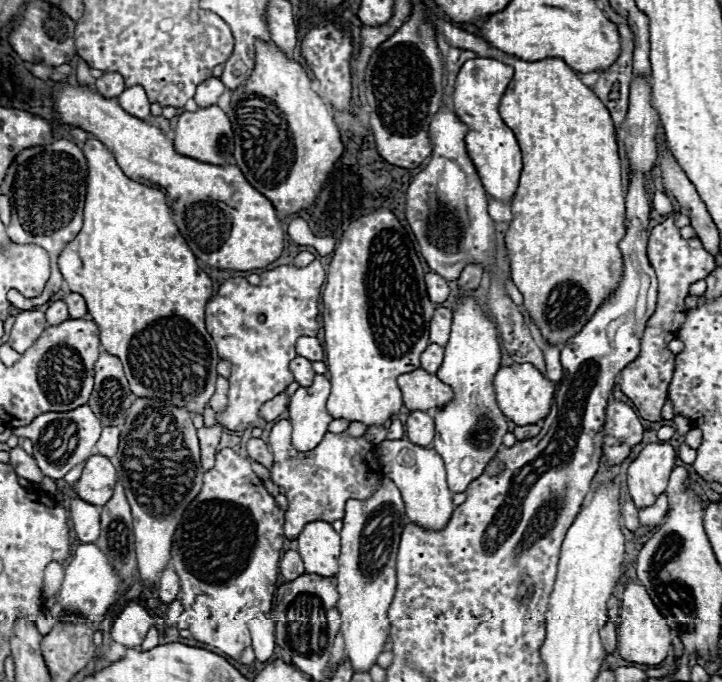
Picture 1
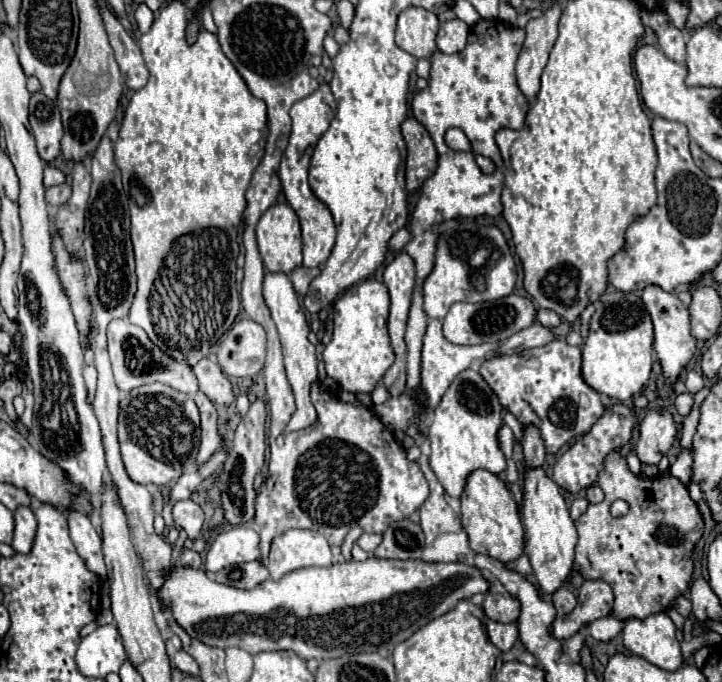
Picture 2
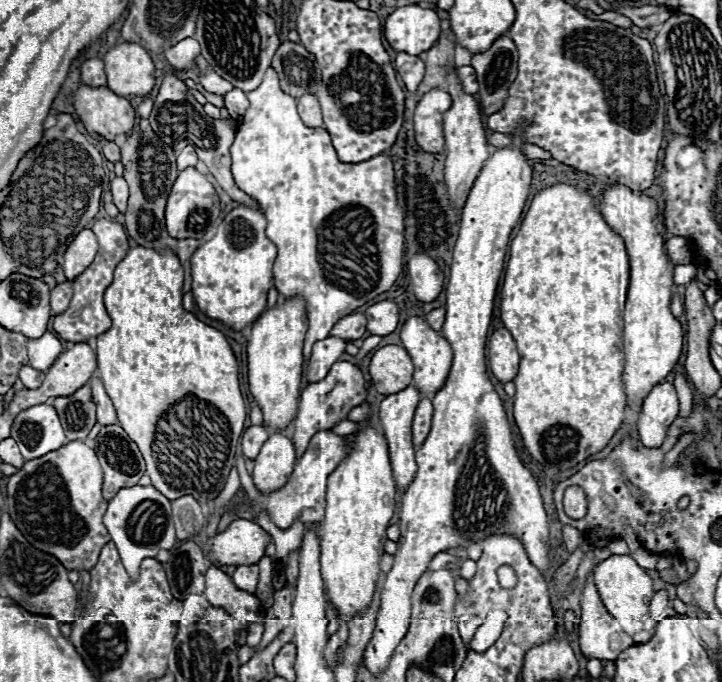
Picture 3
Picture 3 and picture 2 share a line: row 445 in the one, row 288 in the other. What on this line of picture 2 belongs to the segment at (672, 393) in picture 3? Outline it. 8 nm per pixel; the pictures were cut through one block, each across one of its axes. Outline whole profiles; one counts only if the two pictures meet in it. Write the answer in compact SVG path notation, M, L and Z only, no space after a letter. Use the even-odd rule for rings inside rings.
M646 286L642 290L642 302L654 322L654 350L660 358L662 372L670 382L674 382L678 378L680 370L690 362L690 358L696 350L696 338L692 338L692 334L690 334L688 308L678 300L676 294L666 292L660 286Z

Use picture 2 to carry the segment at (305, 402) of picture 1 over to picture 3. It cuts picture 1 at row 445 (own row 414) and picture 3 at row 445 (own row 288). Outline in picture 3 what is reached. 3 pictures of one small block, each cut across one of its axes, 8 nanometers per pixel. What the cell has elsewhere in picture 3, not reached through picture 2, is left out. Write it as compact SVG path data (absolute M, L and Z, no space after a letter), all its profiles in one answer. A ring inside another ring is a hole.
M280 432L272 434L256 458L256 468L252 476L256 488L260 492L272 492L284 486L292 474L294 460L294 442Z

